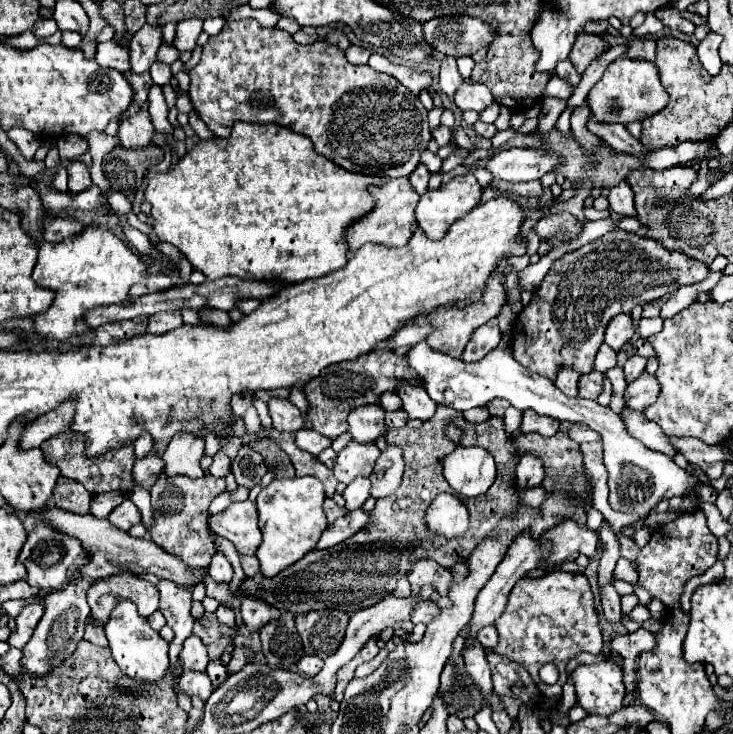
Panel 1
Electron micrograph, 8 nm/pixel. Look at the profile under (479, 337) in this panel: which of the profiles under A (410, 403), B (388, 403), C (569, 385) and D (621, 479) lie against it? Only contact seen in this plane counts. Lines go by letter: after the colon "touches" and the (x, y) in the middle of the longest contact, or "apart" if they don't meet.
A: apart
B: apart
C: apart
D: touches (484, 355)

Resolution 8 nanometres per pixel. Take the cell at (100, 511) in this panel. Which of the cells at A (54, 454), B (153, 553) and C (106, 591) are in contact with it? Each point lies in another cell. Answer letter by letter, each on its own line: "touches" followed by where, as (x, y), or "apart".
A: touches (112, 490)
B: touches (97, 517)
C: apart

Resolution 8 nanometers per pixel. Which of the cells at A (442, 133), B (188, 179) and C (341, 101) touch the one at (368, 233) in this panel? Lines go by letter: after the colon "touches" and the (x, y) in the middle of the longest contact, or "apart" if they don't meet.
A: apart
B: touches (365, 216)
C: touches (395, 178)

